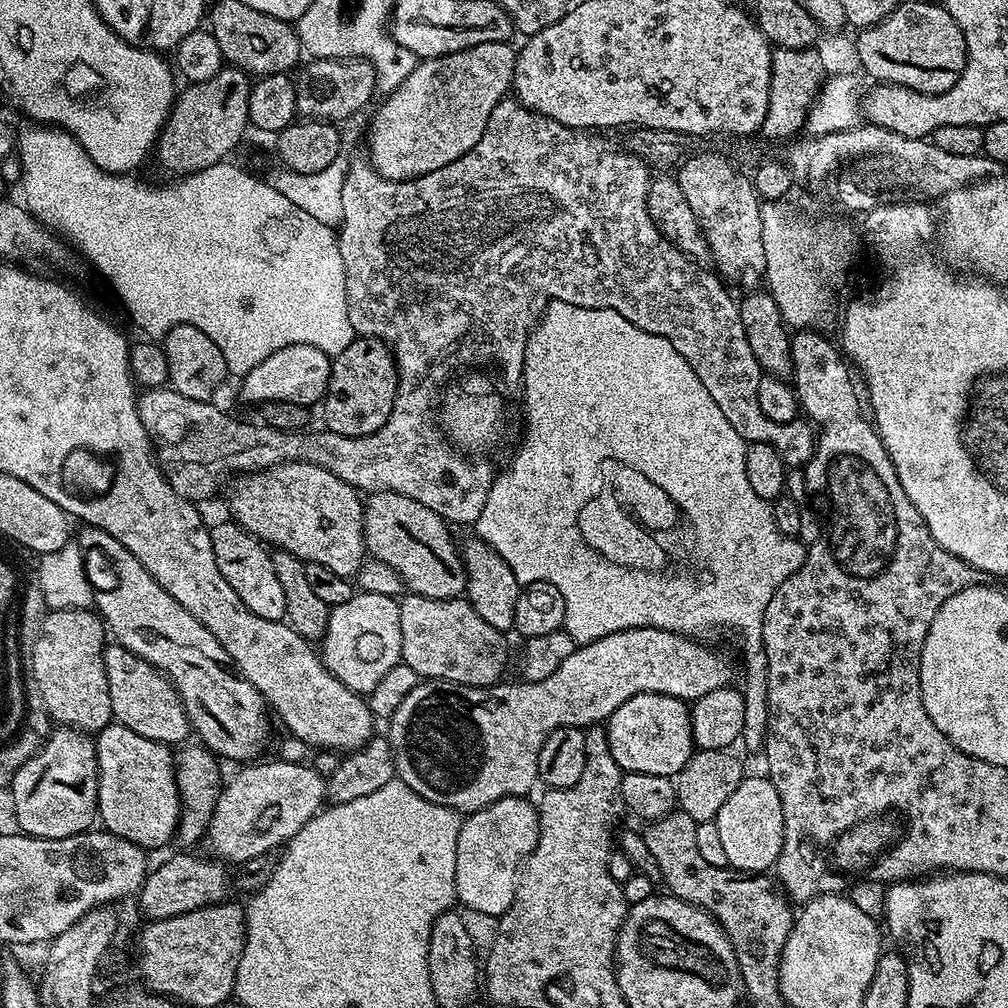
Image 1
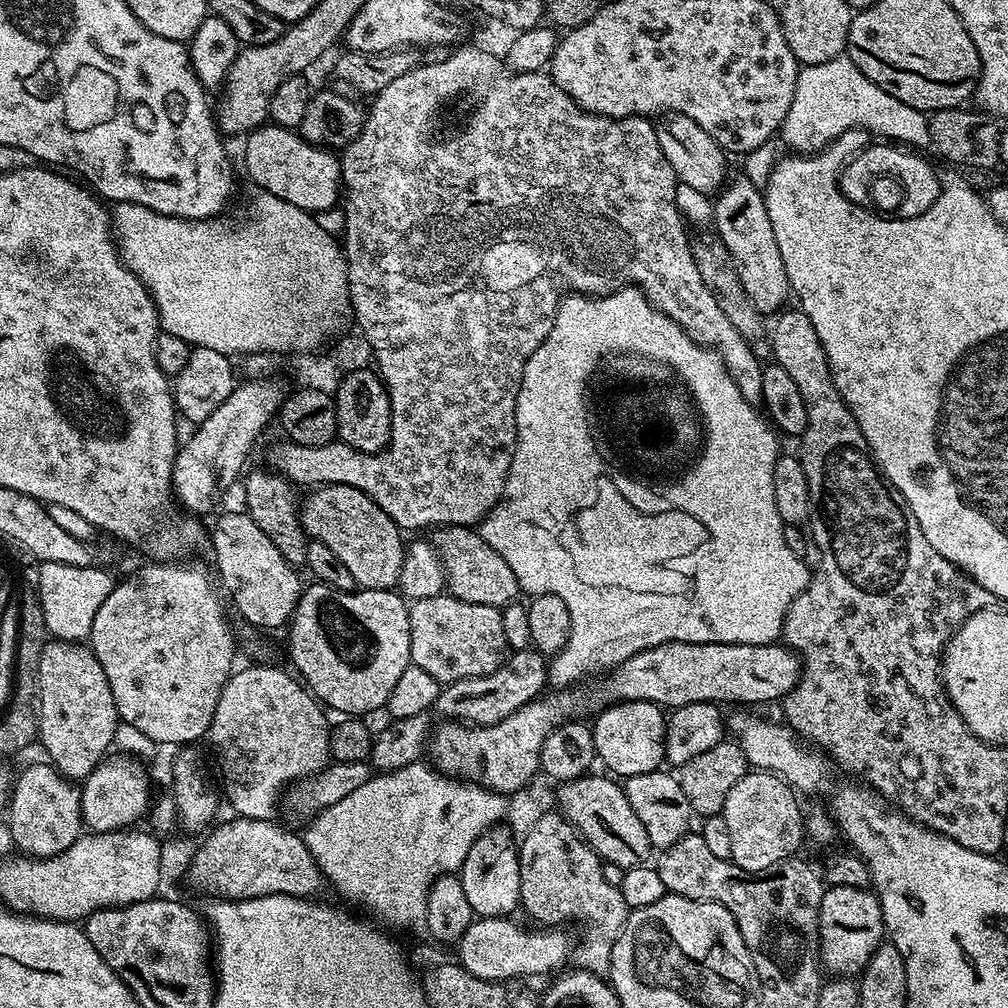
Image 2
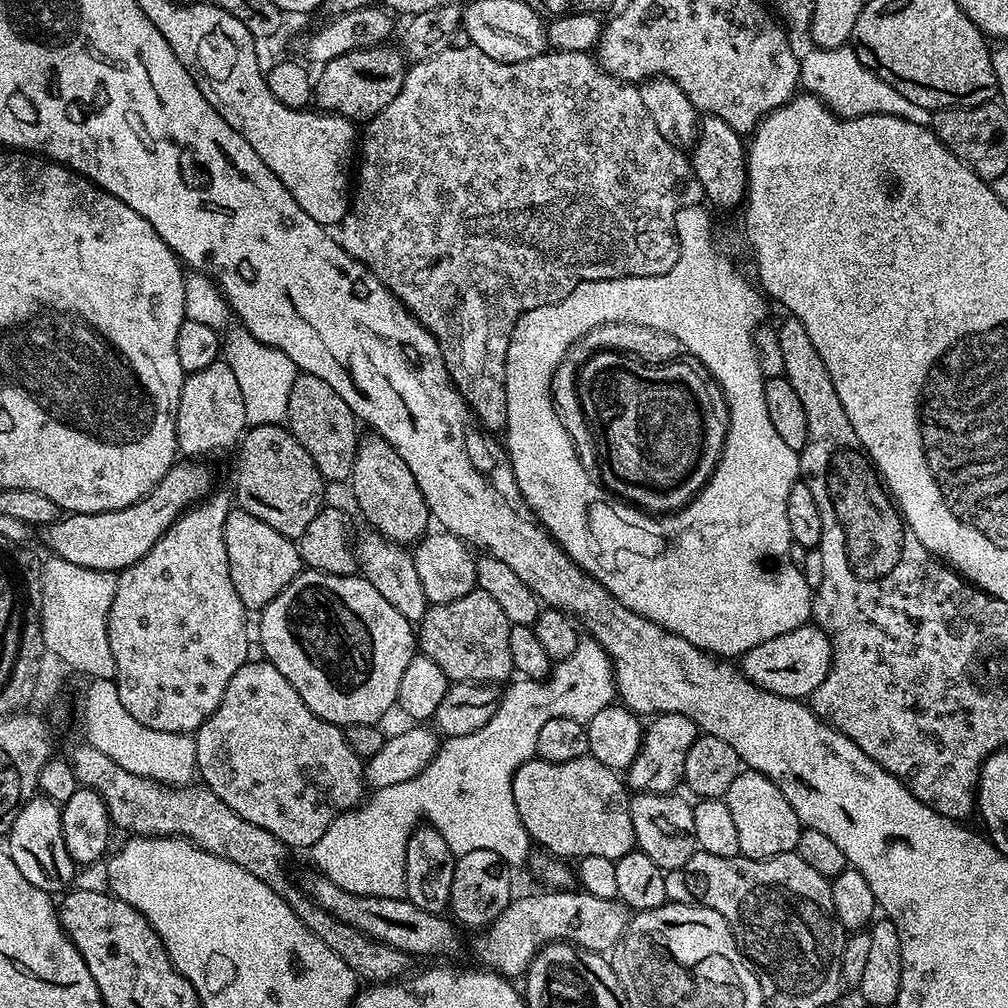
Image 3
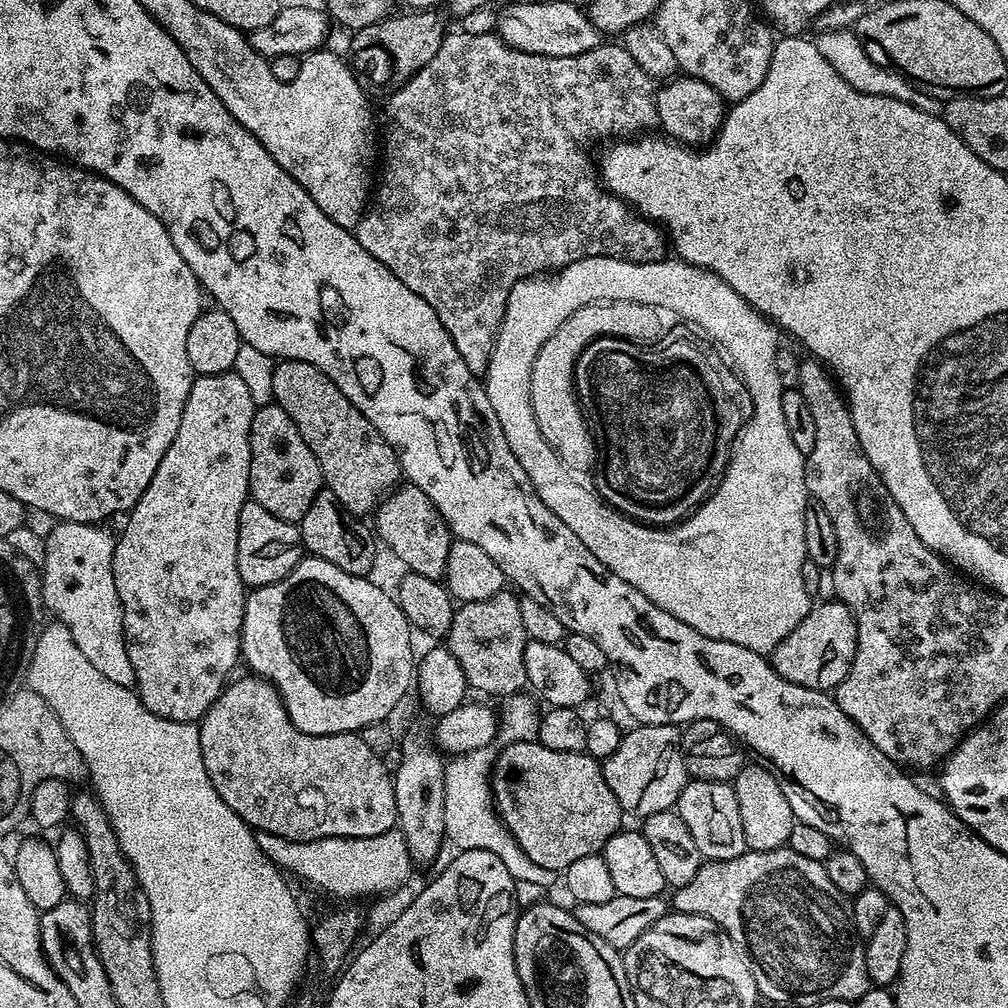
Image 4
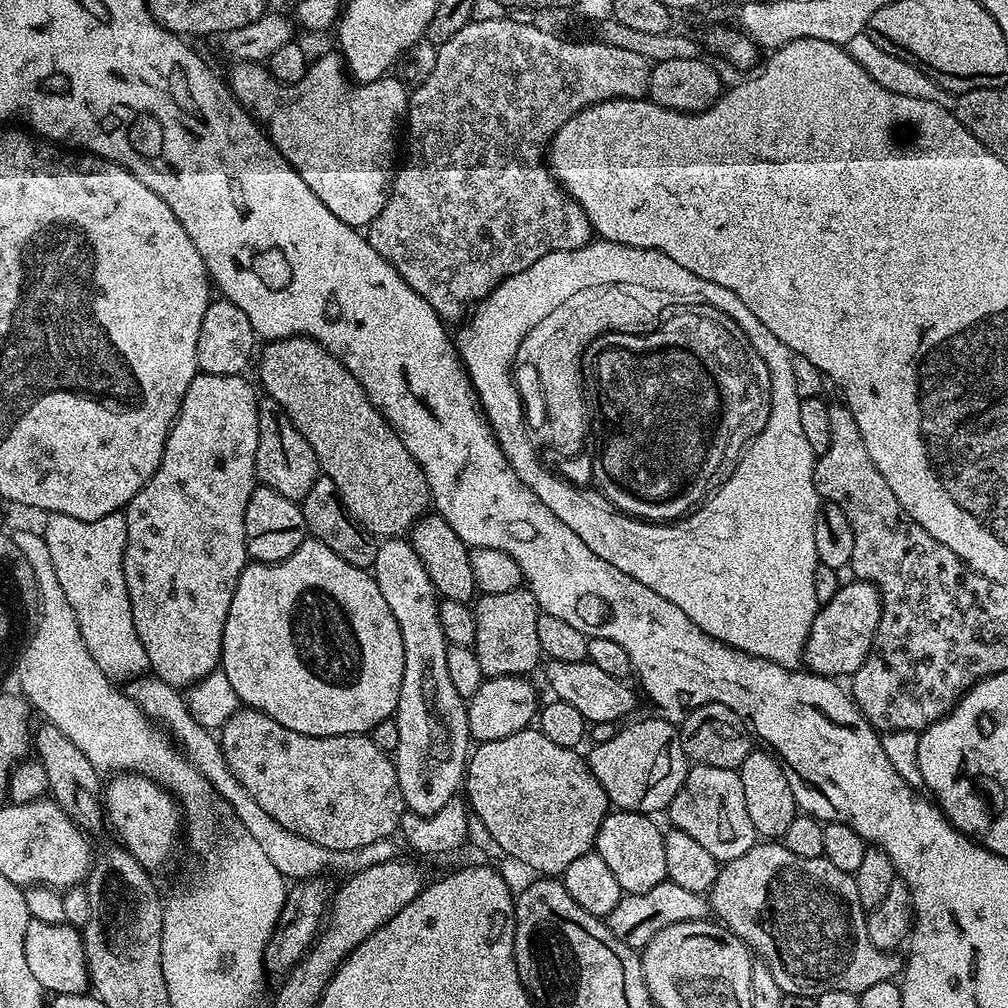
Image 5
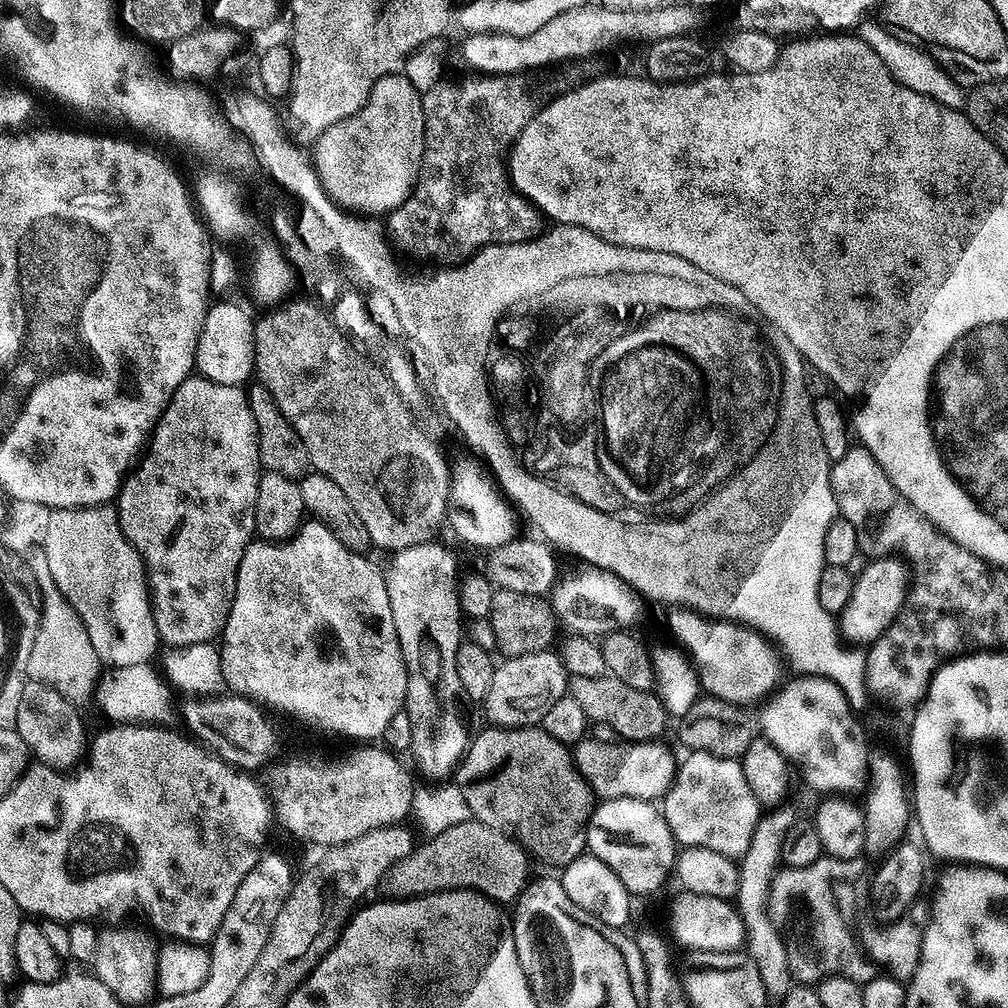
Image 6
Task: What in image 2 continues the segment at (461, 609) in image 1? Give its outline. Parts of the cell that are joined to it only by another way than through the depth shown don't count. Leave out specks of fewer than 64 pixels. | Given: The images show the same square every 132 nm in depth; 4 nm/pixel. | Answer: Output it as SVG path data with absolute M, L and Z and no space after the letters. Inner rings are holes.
M441 594L413 600L408 604L410 618L410 654L415 667L426 670L430 678L434 678L441 686L452 684L462 678L474 678L494 674L504 665L510 649L506 642L504 617L501 609L494 606L482 606L478 602L462 602L451 594Z

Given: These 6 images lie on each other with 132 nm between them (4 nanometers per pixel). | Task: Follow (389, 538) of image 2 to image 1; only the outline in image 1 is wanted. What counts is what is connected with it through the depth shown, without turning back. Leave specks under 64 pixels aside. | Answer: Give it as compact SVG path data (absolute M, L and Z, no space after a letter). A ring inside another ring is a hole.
M292 460L289 464L279 464L273 468L263 468L261 472L240 474L235 480L236 485L232 488L232 512L236 516L233 517L235 523L241 524L247 532L254 534L273 549L290 552L305 564L326 566L326 570L334 570L334 574L339 576L352 578L360 571L366 559L365 501L351 484L342 482L342 478L330 474L330 470L322 466L304 464L301 460Z

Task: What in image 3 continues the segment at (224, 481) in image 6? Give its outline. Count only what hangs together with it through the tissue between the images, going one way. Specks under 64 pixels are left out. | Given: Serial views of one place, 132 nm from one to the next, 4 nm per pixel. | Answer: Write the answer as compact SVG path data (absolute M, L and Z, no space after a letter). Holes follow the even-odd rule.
M217 362L206 366L206 370L198 370L185 375L176 415L176 446L183 455L184 452L188 455L185 457L208 458L204 456L212 456L215 452L224 452L227 448L235 449L240 443L240 437L246 431L246 425L246 407L243 406L242 393L230 366L223 362ZM209 495L198 504L193 504L188 511L178 517L172 523L170 530L134 562L134 566L125 568L116 578L116 593L114 602L110 606L108 615L108 641L110 642L110 654L114 654L114 666L116 667L116 679L114 681L118 690L118 698L122 698L122 706L126 706L126 711L135 720L142 722L142 726L150 726L150 730L162 730L163 732L183 732L185 734L195 733L201 728L218 710L222 702L222 694L226 694L226 686L230 686L230 678L238 674L238 670L243 664L247 664L250 659L248 653L248 616L249 609L244 607L242 598L238 598L238 590L234 590L234 582L230 582L230 562L226 562L226 538L224 537L224 527L226 518L230 511L230 500L224 496Z

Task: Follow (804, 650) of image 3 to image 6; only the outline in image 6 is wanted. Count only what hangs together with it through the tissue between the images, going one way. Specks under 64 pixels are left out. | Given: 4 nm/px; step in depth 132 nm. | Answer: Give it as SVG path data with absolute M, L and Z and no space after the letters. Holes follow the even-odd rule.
M896 556L872 558L865 563L854 582L854 594L850 602L838 614L838 627L841 637L858 646L871 645L885 630L896 621L908 598L910 587L910 568L903 559Z

